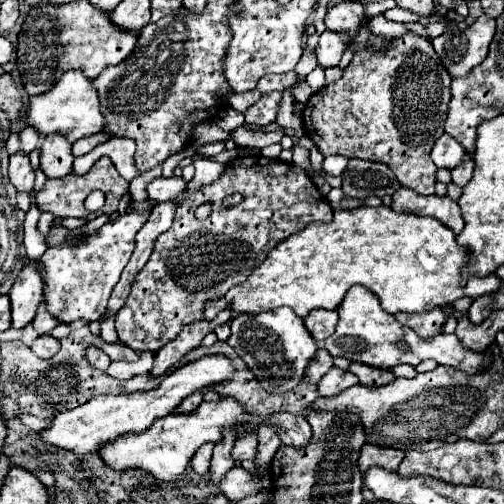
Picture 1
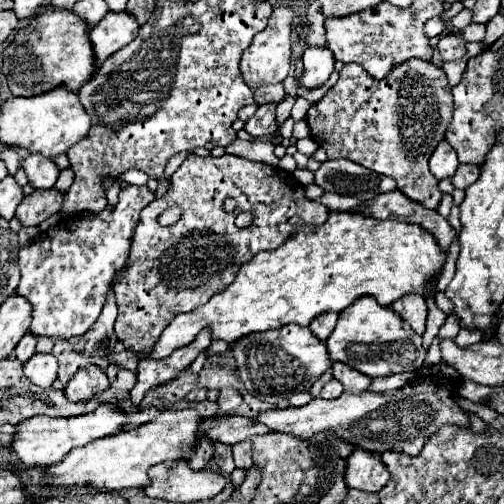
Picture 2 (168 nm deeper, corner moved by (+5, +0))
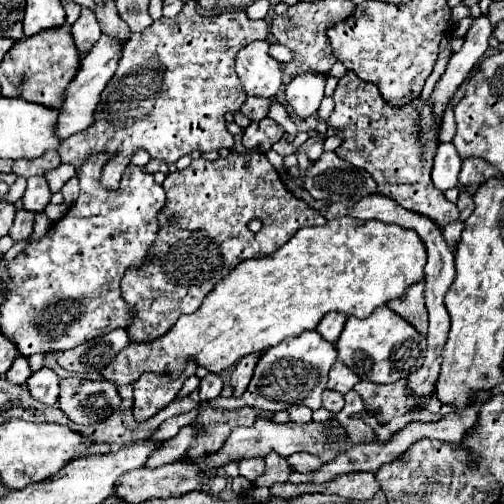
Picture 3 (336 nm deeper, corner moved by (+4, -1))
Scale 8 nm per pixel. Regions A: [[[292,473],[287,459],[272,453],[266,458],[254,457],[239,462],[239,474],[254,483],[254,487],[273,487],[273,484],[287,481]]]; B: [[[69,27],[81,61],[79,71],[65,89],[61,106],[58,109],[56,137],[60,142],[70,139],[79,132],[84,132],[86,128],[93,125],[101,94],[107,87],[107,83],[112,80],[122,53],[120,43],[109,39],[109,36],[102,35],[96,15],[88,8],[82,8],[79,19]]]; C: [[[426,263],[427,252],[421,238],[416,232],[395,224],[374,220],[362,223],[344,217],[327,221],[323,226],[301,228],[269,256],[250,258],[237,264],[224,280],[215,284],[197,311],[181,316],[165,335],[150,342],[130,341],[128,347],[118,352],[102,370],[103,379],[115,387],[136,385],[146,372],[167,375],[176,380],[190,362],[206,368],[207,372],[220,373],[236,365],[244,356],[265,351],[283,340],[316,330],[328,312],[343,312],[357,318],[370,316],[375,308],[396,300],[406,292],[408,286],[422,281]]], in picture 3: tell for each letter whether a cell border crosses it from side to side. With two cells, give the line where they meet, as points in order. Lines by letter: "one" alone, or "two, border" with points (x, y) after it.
A: two, border (264, 458), (263, 472), (253, 482)
B: two, border (102, 35), (91, 50), (81, 59)
C: one

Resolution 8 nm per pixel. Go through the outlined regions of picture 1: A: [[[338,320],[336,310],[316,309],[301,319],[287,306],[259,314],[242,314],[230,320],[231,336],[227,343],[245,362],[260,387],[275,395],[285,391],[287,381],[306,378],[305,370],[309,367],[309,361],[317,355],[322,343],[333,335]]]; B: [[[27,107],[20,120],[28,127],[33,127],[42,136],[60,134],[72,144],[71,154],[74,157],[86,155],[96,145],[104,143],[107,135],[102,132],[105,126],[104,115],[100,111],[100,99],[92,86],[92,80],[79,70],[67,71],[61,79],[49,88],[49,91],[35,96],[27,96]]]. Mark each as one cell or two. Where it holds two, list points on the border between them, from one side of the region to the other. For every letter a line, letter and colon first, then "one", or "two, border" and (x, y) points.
A: two, border (304, 319), (303, 325), (320, 346)
B: two, border (101, 132), (99, 131), (81, 138), (72, 144)

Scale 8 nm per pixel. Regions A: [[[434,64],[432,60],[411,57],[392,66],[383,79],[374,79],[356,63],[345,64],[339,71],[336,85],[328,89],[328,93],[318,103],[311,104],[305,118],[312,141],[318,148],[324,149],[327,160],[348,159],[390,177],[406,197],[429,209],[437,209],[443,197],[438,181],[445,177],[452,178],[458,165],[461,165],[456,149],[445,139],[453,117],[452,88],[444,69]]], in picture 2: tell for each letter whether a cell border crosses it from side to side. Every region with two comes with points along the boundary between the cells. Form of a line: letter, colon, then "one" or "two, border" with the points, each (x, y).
A: two, border (444, 139), (435, 147), (428, 159), (429, 170), (439, 179)

